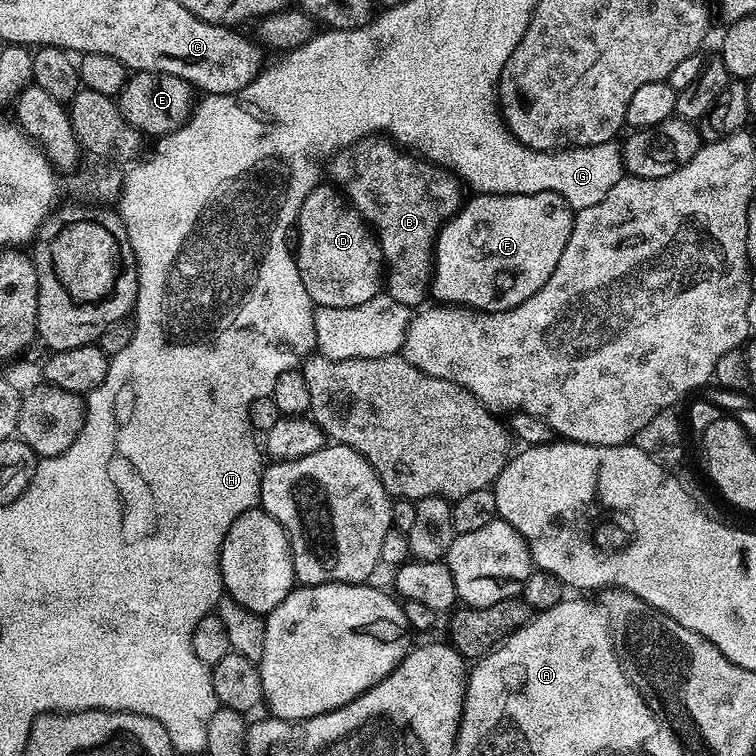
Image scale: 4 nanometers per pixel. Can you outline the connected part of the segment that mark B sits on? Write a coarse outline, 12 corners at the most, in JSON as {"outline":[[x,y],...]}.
{"outline":[[388,138],[326,172],[370,225],[386,293],[432,287],[436,238],[462,207],[448,168]]}

